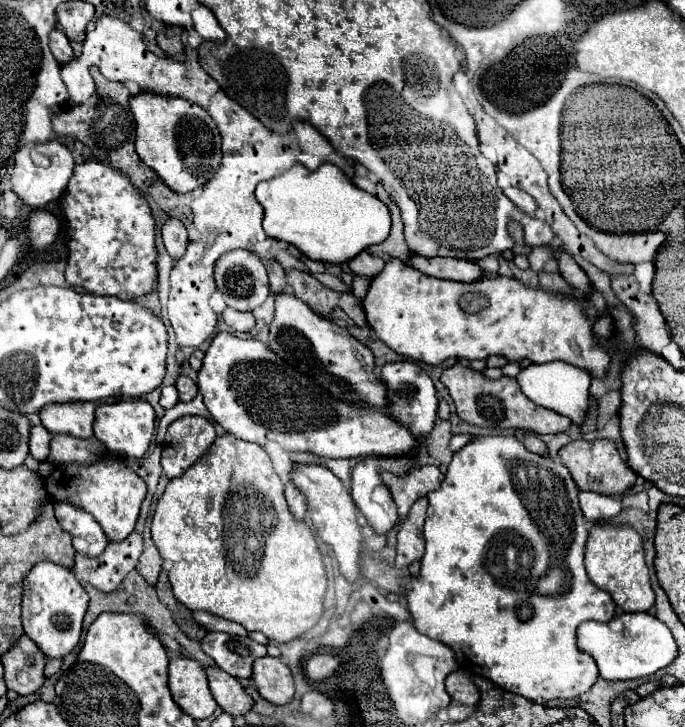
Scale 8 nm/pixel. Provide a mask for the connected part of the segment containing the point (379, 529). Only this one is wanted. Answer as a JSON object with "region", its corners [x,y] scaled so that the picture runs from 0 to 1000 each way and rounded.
{"region":[[[590,627],[590,630],[578,630],[578,633],[528,633],[520,638],[520,644],[514,646],[514,688],[520,693],[520,699],[531,707],[537,724],[549,732],[549,735],[564,735],[578,718],[581,718],[581,707],[578,707],[578,693],[569,685],[569,677],[561,671],[558,660],[555,660],[555,649],[575,649],[575,652],[590,652],[599,644],[599,630],[601,627]]]}

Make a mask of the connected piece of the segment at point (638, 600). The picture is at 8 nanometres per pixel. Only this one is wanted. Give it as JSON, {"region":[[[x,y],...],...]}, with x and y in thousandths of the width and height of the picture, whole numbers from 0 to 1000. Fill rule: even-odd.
{"region":[[[873,721],[861,726],[855,746],[855,787],[858,795],[873,809],[888,814],[911,842],[943,842],[955,831],[955,814],[949,809],[937,743],[920,724]]]}

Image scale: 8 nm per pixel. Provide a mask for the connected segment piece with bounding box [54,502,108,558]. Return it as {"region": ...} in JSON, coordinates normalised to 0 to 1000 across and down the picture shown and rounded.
{"region":[[[82,691],[79,702],[88,724],[105,737],[105,748],[111,759],[134,768],[152,759],[158,740],[134,707],[114,702],[99,691]]]}

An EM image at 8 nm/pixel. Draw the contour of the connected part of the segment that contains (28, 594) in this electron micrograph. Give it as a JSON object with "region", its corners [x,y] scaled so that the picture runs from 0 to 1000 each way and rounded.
{"region":[[[55,773],[35,792],[35,839],[32,861],[35,872],[53,883],[53,889],[67,900],[67,905],[99,902],[117,880],[120,850],[128,834],[128,817],[111,798],[105,784],[85,779],[79,773]]]}

